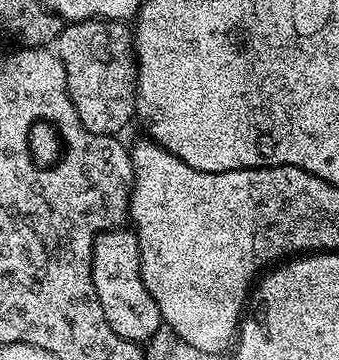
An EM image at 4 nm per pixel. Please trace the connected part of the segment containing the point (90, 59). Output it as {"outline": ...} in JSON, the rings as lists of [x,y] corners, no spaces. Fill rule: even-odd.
{"outline":[[[76,20],[64,23],[61,34],[55,39],[54,51],[61,58],[65,66],[65,78],[67,79],[67,93],[71,99],[71,104],[77,110],[77,118],[81,118],[81,126],[89,130],[95,136],[114,136],[120,135],[119,131],[126,126],[130,120],[136,119],[135,114],[135,83],[137,82],[137,65],[135,63],[135,38],[132,29],[122,20]]]}

